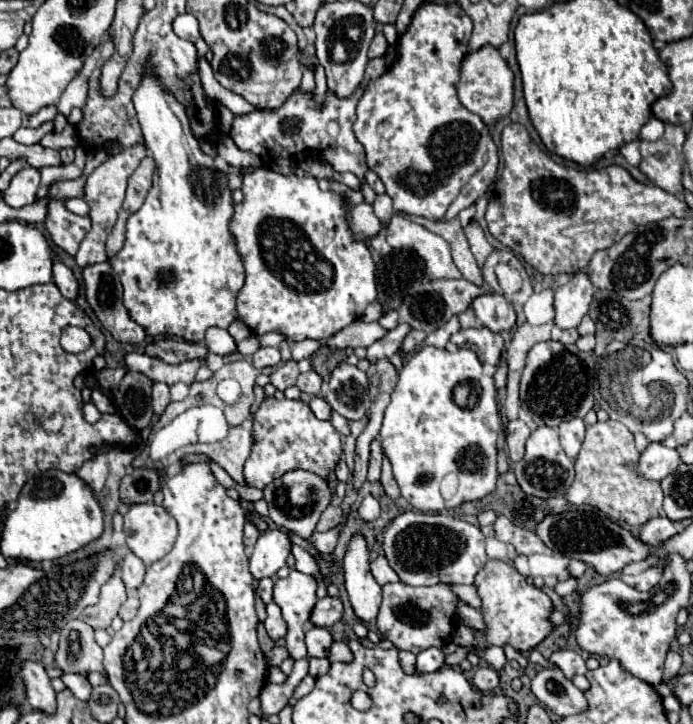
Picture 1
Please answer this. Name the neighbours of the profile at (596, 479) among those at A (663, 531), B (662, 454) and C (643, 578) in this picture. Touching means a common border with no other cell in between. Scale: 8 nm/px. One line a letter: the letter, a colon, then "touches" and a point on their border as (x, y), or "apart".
A: touches (649, 520)
B: touches (639, 475)
C: apart

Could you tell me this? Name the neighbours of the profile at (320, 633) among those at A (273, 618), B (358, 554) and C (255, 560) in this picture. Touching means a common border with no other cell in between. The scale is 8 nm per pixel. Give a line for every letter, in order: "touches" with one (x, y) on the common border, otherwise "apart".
A: apart
B: apart
C: apart

